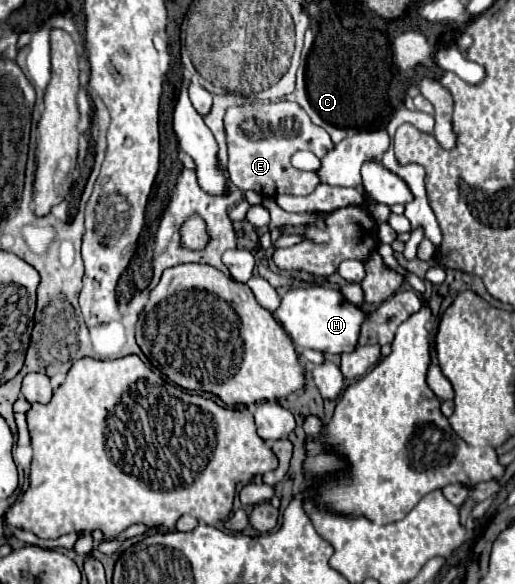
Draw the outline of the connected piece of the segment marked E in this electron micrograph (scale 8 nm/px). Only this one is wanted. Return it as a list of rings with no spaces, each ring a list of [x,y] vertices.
[[[291,101],[279,103],[247,103],[241,107],[229,107],[225,113],[225,133],[229,147],[229,177],[243,191],[257,191],[263,197],[285,195],[309,195],[319,177],[313,171],[297,171],[291,165],[291,155],[299,149],[307,149],[317,157],[323,157],[333,149],[329,133],[311,123],[309,115]]]

